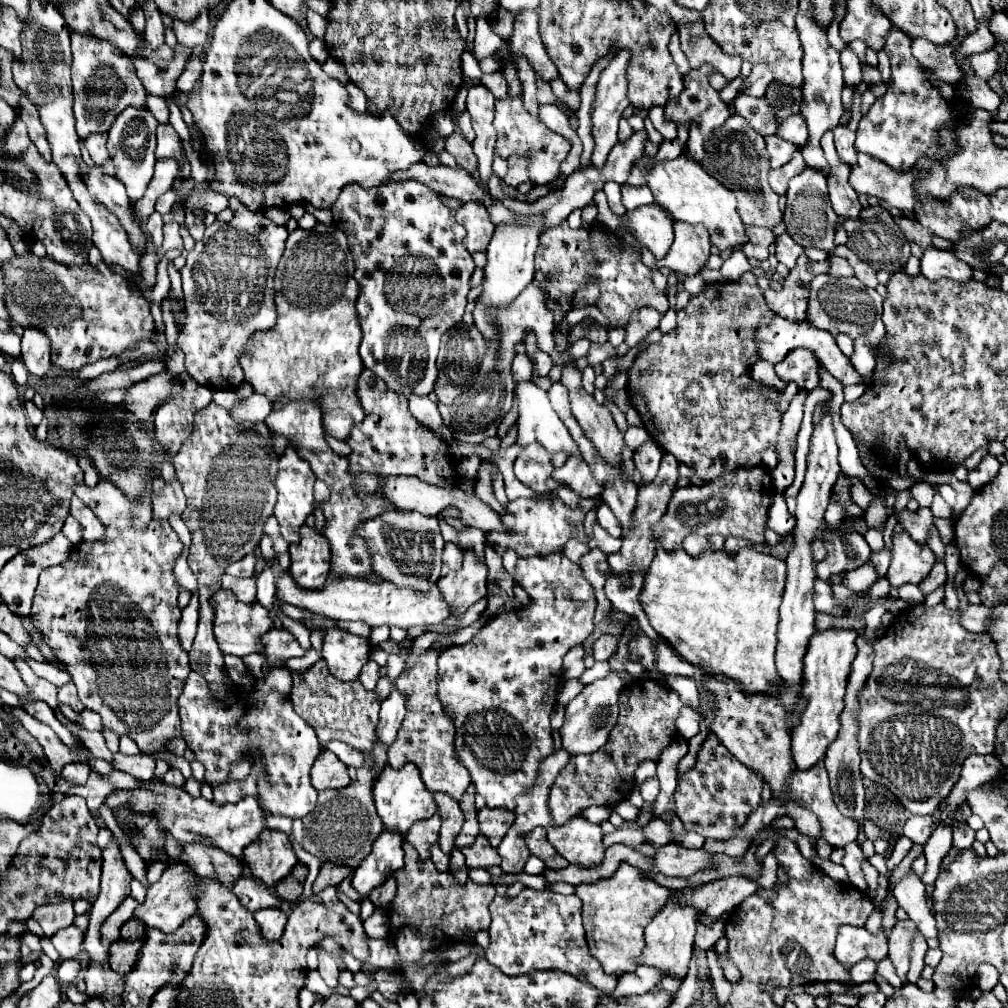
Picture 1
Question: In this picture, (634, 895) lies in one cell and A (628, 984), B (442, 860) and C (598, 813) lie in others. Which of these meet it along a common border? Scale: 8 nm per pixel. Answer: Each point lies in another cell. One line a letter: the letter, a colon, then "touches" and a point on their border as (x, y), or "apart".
A: touches (631, 971)
B: apart
C: apart

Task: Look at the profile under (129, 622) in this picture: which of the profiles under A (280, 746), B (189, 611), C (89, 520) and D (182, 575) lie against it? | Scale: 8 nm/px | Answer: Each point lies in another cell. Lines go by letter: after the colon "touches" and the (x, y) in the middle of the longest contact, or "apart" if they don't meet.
A: touches (178, 706)
B: touches (176, 632)
C: touches (97, 516)
D: touches (172, 570)

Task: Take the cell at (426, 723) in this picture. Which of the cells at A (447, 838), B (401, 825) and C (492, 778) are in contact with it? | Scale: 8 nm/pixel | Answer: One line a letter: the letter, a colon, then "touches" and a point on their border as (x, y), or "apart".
A: touches (446, 794)
B: touches (417, 770)
C: touches (451, 720)

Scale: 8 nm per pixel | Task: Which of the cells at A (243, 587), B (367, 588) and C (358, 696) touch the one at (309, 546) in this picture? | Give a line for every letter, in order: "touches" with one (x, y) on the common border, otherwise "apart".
A: apart
B: touches (303, 587)
C: apart

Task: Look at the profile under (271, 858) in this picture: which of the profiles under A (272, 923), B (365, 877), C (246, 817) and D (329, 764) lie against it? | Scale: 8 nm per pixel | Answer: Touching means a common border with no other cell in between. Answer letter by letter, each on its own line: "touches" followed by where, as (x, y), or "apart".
A: apart
B: apart
C: touches (253, 843)
D: apart

